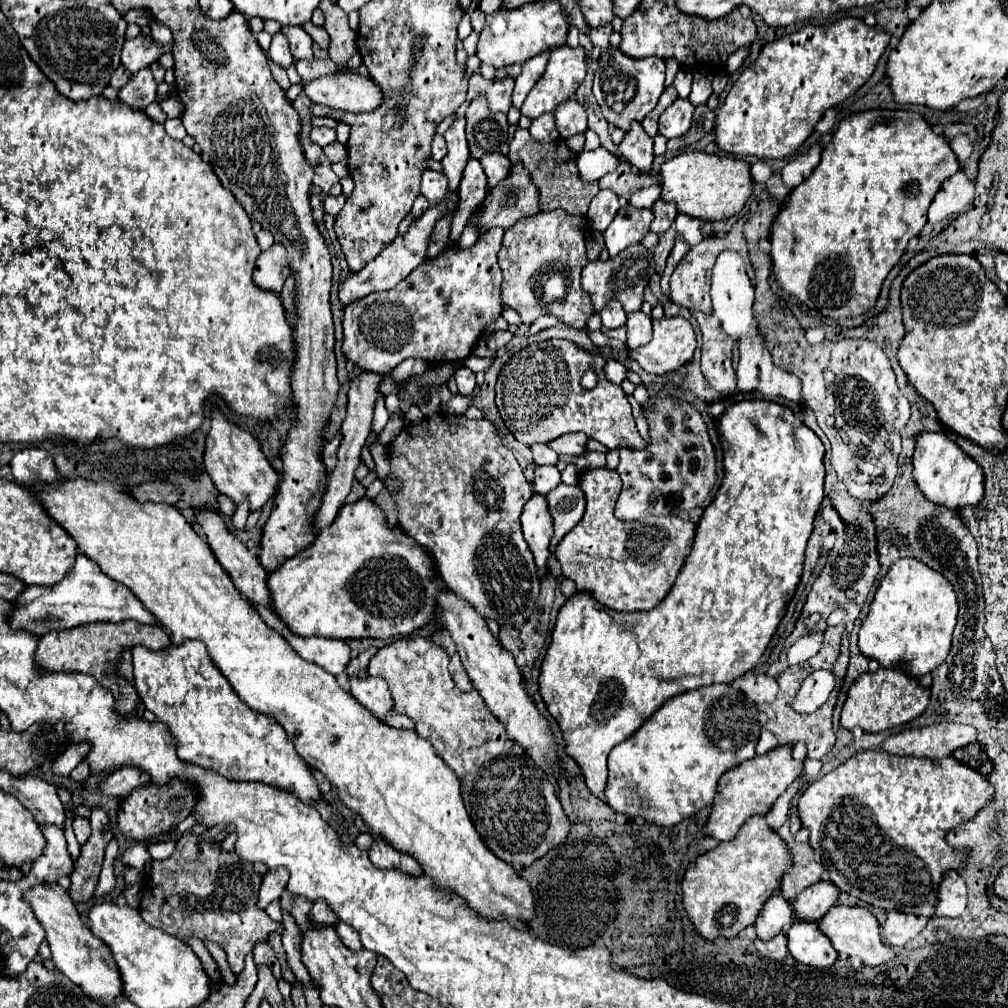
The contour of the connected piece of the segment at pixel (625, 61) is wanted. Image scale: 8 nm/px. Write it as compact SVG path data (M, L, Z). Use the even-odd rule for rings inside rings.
M610 49L600 55L600 69L594 75L594 97L602 109L602 115L614 127L628 131L632 121L642 121L658 103L664 91L664 59L646 57L632 59L618 49Z

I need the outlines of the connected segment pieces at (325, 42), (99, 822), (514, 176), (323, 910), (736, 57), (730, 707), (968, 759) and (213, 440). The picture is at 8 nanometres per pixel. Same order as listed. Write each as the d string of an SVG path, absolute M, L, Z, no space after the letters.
M308 21L308 23L304 23L304 29L312 35L312 39L314 39L320 47L324 47L324 49L326 49L326 47L330 45L330 35L324 31L324 27L316 27L314 23L310 23L310 21Z
M92 809L90 825L92 825L92 835L82 845L82 853L76 861L76 871L70 877L72 881L70 897L76 905L92 899L94 887L98 883L98 875L102 869L104 849L112 839L112 831L108 827L108 815L104 809Z
M522 165L510 169L510 175L486 195L486 207L478 225L484 231L490 227L512 227L520 217L538 213L538 189L530 183L528 171Z
M318 901L312 911L310 911L310 917L312 917L312 923L316 927L336 927L340 919L336 919L336 915L332 911L328 911L328 907L324 907L324 901Z
M746 47L746 49L738 49L732 57L728 57L728 61L726 61L726 71L728 71L728 73L734 73L734 71L742 65L742 61L748 57L748 51L750 51L748 47Z
M708 685L676 695L674 699L664 703L664 707L660 707L632 737L628 737L610 751L610 777L604 791L606 803L616 813L642 817L660 827L674 827L682 819L688 819L700 809L714 803L720 777L728 769L756 755L754 745L758 741L758 735L760 725L756 705L748 701L734 685Z
M972 743L972 745L966 745L966 747L958 749L958 751L954 753L954 757L956 757L958 761L966 763L968 767L984 773L984 775L990 775L990 773L992 773L992 767L994 767L994 765L992 765L992 761L988 759L986 751L984 751L978 743Z
M218 411L212 413L212 427L210 427L210 433L206 439L204 465L206 465L206 471L210 473L216 489L222 495L228 495L236 505L240 505L246 497L246 501L250 503L250 511L262 509L268 503L268 499L272 499L276 495L276 489L280 483L276 471L266 461L258 441L248 431L242 431L242 429L230 425Z

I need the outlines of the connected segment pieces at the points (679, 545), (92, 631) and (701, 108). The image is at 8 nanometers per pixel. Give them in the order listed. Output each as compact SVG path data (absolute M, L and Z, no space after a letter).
M588 469L580 473L578 487L586 497L586 513L582 521L560 541L556 549L556 559L560 561L562 575L576 583L578 591L592 591L594 597L604 603L608 609L630 613L630 611L650 611L656 607L674 585L686 557L692 551L696 525L680 517L656 517L648 523L624 523L614 517L614 505L622 489L620 475L612 469Z
M136 621L84 623L74 629L46 633L40 639L40 645L36 651L36 663L40 667L46 667L46 671L78 671L78 673L94 675L102 687L114 693L116 705L118 705L116 709L122 715L130 715L140 705L140 695L132 683L124 683L124 679L116 675L116 659L120 659L120 651L124 651L124 647L132 649L136 645L144 645L156 651L156 649L168 649L172 641L160 625L144 625Z
M706 103L704 105L698 105L696 111L694 111L694 119L692 119L692 127L688 129L686 135L678 137L678 139L670 139L668 141L668 149L680 149L680 147L686 147L686 145L692 145L696 141L700 141L704 135L712 133L714 129L714 109L710 109Z

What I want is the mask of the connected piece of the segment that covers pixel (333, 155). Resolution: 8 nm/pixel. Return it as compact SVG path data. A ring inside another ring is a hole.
M334 142L333 144L323 147L323 151L331 163L347 160L347 147L339 142Z

